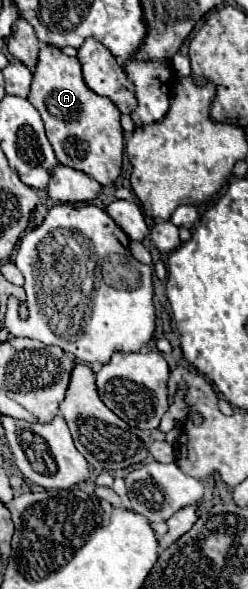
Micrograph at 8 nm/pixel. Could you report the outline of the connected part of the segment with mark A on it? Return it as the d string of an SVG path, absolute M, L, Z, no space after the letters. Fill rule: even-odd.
M43 45L27 99L41 113L47 137L61 165L87 173L103 187L119 177L123 159L121 113L111 99L99 97L85 85L77 57L67 57L53 45Z

